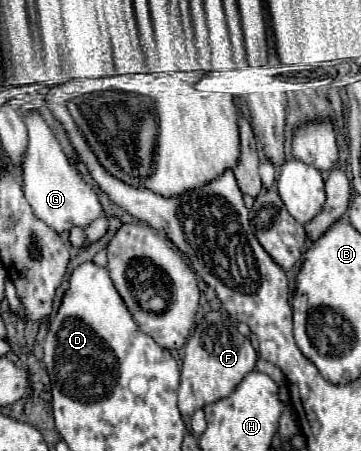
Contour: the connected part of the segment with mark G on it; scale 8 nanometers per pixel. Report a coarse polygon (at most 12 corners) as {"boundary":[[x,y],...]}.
{"boundary":[[37,110],[23,194],[59,234],[103,214]]}

